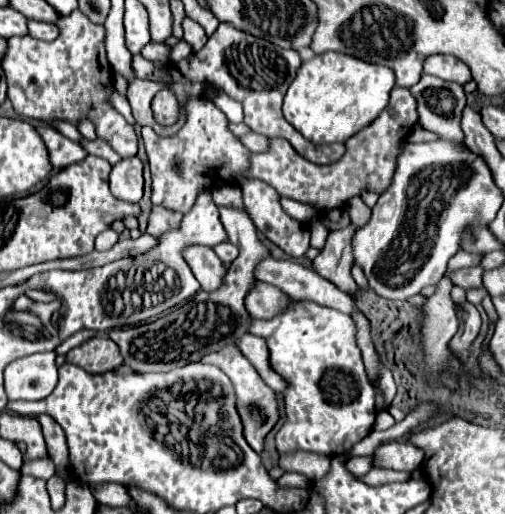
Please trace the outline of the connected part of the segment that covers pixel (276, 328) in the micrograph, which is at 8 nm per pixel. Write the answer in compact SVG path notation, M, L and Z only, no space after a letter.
M292 299L292 303L288 303L288 307L276 317L252 319L248 333L258 335L266 341L272 369L288 383L288 389L284 391L286 423L276 433L276 447L280 453L288 453L294 449L310 449L328 457L346 455L352 445L362 441L364 435L372 431L376 419L376 389L366 375L362 353L356 343L356 323L350 315L330 307L320 307L314 301Z

